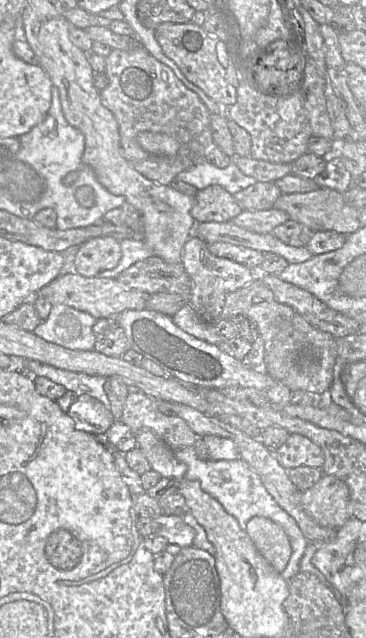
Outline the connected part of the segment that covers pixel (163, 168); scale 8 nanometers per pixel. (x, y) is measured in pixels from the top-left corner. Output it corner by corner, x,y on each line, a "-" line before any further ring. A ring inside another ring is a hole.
138,45
131,50
113,49
106,57
105,73
109,84
100,91
101,103
115,116
122,153
136,171
158,184
171,185
179,173
206,161
206,154
215,145
211,133
211,113
170,67
-
143,131
164,133
175,138
179,142
177,153
158,156
144,151
137,142
137,135

